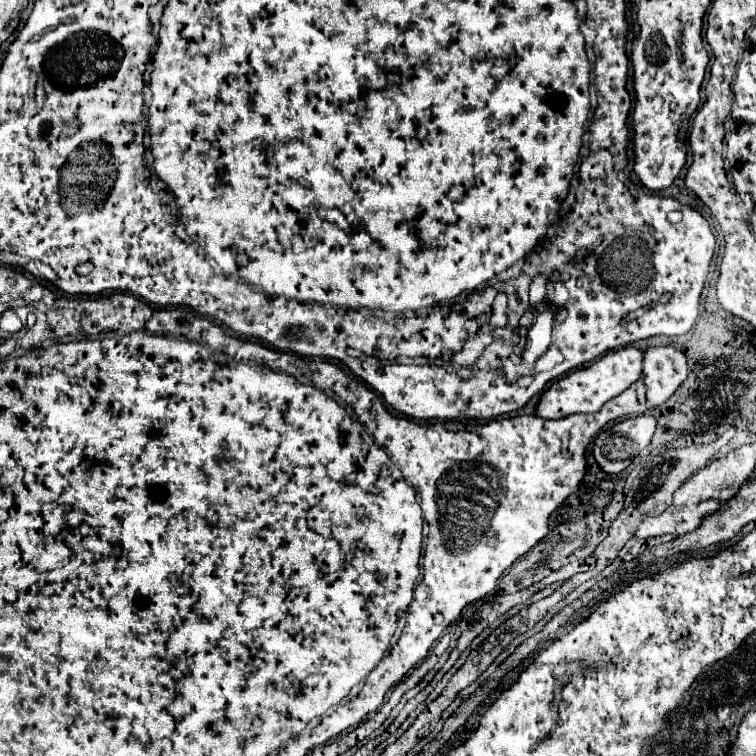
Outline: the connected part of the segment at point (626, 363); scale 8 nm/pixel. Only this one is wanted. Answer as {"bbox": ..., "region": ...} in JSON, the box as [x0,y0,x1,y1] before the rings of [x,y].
{"bbox":[534,347,642,419],"region":[[[622,347],[618,351],[606,353],[602,359],[594,361],[586,369],[578,369],[564,379],[550,385],[548,391],[542,393],[534,415],[542,419],[562,419],[572,413],[596,413],[602,405],[622,391],[626,391],[634,381],[642,377],[642,351],[636,347]]]}

